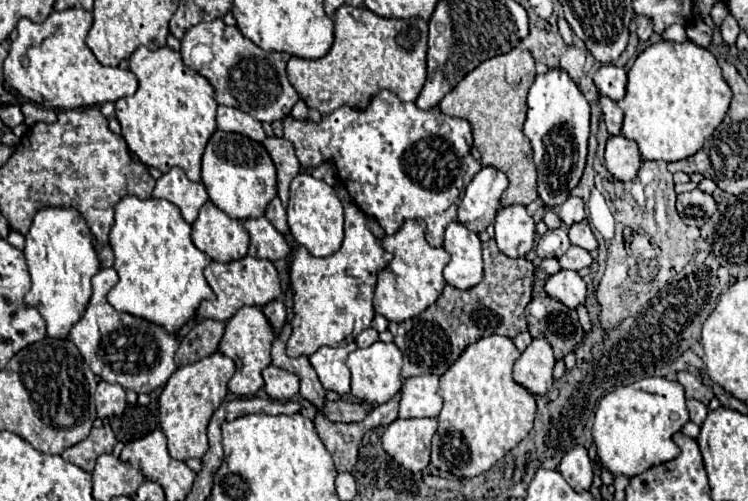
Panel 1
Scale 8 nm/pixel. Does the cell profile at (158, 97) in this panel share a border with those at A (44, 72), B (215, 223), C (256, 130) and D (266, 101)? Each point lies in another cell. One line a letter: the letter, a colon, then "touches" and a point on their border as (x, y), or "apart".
A: touches (135, 90)
B: apart
C: touches (215, 117)
D: touches (201, 75)

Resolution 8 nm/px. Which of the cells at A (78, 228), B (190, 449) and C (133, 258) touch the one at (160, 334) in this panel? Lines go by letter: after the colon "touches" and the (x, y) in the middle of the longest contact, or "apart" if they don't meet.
A: touches (86, 305)
B: touches (169, 377)
C: touches (130, 313)

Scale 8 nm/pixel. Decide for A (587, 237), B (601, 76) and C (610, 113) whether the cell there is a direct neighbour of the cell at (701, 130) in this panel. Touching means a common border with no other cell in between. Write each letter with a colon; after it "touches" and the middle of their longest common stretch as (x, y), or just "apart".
A: apart
B: touches (626, 86)
C: touches (622, 117)

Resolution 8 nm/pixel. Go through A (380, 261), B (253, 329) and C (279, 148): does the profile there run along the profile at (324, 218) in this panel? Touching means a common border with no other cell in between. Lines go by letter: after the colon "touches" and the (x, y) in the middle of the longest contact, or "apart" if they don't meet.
A: touches (342, 230)
B: apart
C: touches (288, 188)

